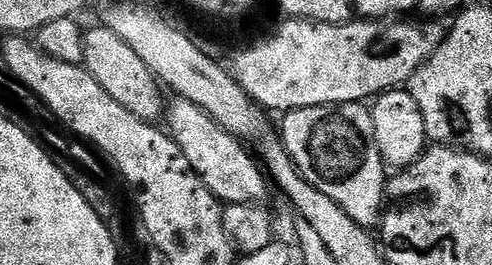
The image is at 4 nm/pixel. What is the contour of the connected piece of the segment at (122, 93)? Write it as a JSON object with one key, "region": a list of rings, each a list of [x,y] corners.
{"region":[[[95,25],[91,31],[89,28],[83,34],[82,40],[86,72],[98,82],[100,89],[104,89],[104,93],[108,93],[112,101],[124,105],[128,113],[140,117],[146,123],[157,124],[164,115],[164,99],[162,103],[164,91],[152,69],[148,69],[148,65],[140,61],[136,52],[125,41],[120,41],[116,33],[112,33],[112,29]]]}

